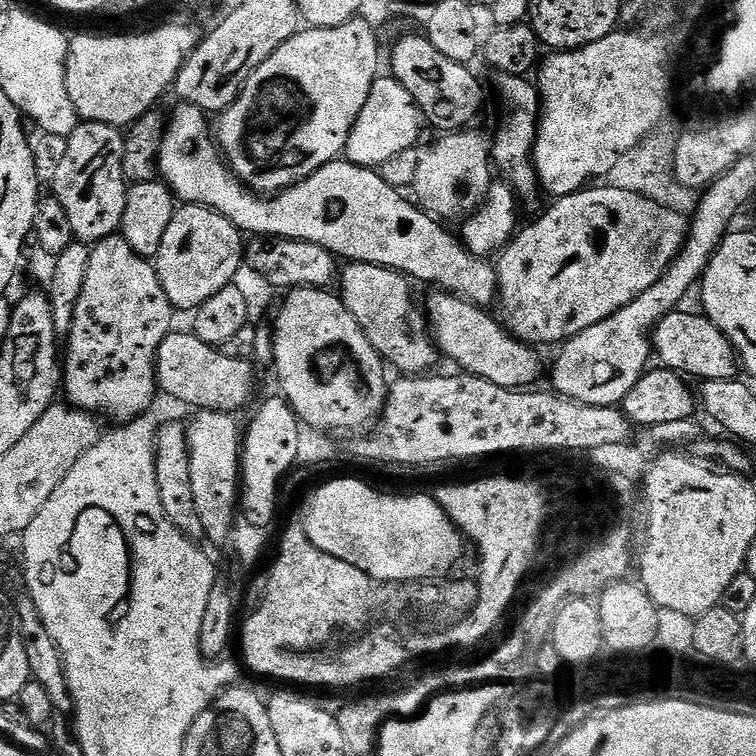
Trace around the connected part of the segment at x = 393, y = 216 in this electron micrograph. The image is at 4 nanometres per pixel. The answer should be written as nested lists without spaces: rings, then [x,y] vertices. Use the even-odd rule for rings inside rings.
[[[180,102],[177,105],[172,117],[167,117],[158,153],[159,179],[167,184],[177,201],[214,209],[218,214],[222,214],[222,218],[230,221],[241,234],[253,232],[254,235],[260,236],[256,238],[305,240],[322,246],[341,261],[389,268],[401,272],[413,281],[436,284],[432,286],[451,292],[453,296],[460,296],[463,300],[477,304],[479,308],[488,310],[491,309],[491,304],[493,307],[498,296],[496,268],[488,265],[487,259],[468,251],[457,237],[455,240],[437,217],[425,212],[411,199],[408,201],[394,185],[387,184],[379,176],[379,171],[352,164],[346,158],[337,158],[282,192],[257,194],[242,183],[228,167],[214,139],[213,129],[208,129],[209,117],[205,112],[193,104]]]

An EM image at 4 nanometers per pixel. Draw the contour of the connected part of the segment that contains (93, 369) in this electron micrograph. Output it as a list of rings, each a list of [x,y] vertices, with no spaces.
[[[113,234],[107,236],[105,240],[98,241],[92,248],[90,254],[90,266],[86,266],[86,282],[82,282],[82,294],[78,294],[78,302],[74,306],[74,318],[72,319],[72,329],[68,331],[66,343],[68,343],[68,357],[62,360],[62,396],[71,407],[79,408],[81,412],[101,414],[105,412],[110,419],[116,420],[117,425],[129,424],[131,420],[136,420],[139,416],[145,415],[148,408],[158,397],[158,385],[156,382],[156,355],[162,346],[162,342],[168,337],[168,333],[173,331],[172,315],[174,309],[170,298],[166,298],[166,290],[162,290],[162,282],[158,282],[158,274],[155,267],[145,257],[138,255],[132,247],[125,242],[123,235]]]

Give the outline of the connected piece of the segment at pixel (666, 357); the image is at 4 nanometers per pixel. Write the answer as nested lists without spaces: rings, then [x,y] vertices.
[[[677,310],[666,314],[657,322],[650,333],[650,348],[661,365],[685,377],[697,376],[700,382],[706,380],[731,380],[738,372],[738,357],[732,344],[710,322],[707,316]]]

